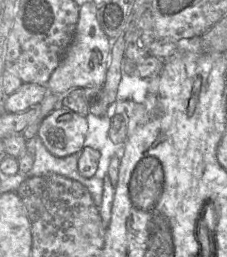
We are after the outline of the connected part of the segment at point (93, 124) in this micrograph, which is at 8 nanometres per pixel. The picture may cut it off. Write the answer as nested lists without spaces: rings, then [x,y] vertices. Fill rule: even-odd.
[[[114,104],[108,107],[106,115],[97,117],[89,113],[86,115],[88,121],[88,132],[84,141],[84,147],[91,147],[101,154],[97,177],[103,179],[107,175],[108,167],[114,156],[120,159],[123,156],[124,145],[117,145],[109,137],[111,120],[114,115]]]

